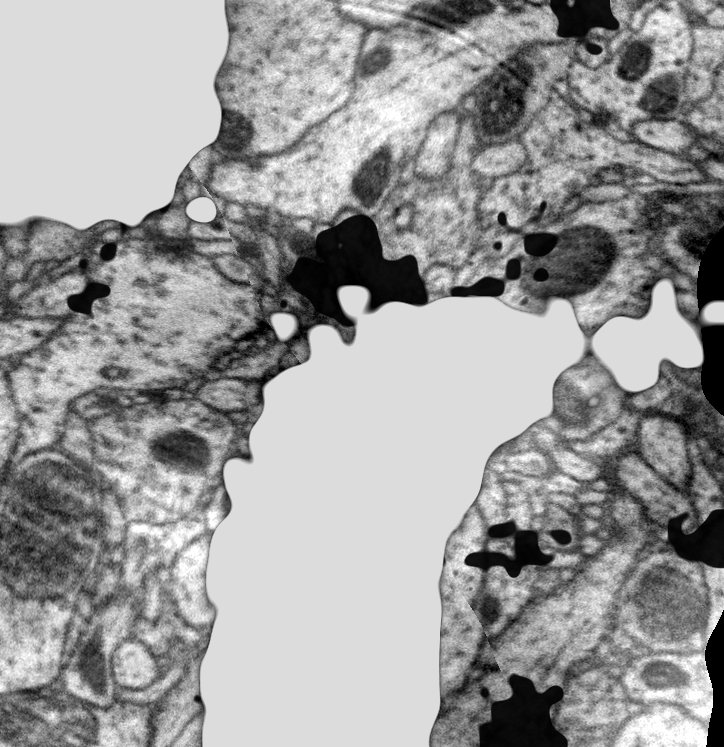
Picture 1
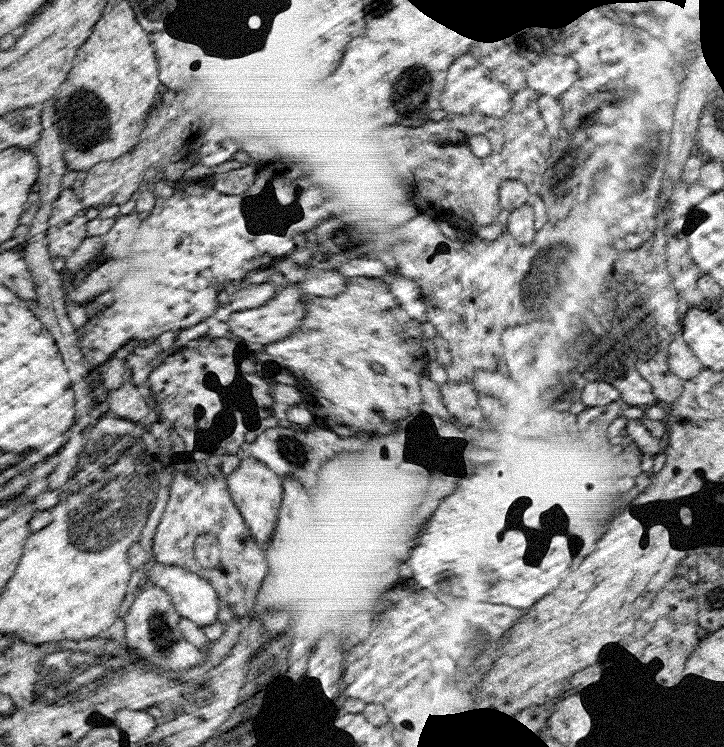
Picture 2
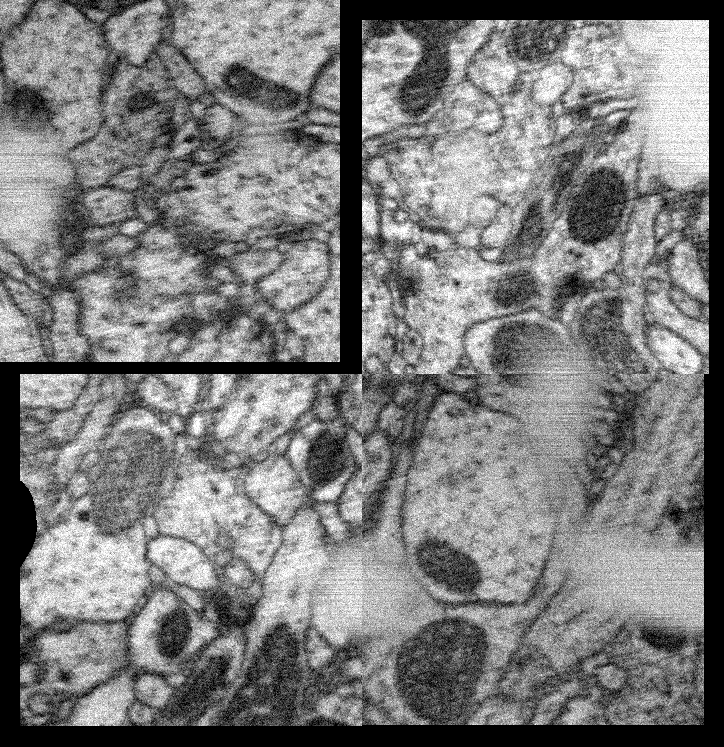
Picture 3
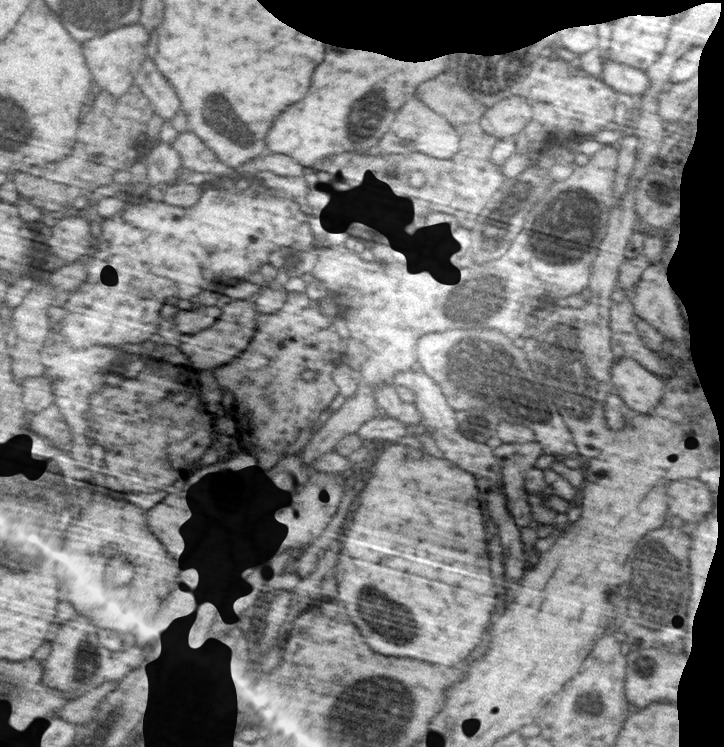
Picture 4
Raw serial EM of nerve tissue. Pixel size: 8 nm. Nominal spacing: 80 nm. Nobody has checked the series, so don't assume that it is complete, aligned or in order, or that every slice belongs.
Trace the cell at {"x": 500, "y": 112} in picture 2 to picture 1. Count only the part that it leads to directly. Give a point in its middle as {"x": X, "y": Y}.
{"x": 435, "y": 153}

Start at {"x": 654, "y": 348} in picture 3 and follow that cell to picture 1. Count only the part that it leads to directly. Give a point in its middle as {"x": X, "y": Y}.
{"x": 662, "y": 441}

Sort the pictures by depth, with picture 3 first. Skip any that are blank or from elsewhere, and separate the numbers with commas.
3, 4, 2, 1

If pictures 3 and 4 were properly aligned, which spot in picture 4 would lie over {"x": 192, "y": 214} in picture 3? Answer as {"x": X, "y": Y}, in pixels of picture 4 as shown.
{"x": 143, "y": 256}

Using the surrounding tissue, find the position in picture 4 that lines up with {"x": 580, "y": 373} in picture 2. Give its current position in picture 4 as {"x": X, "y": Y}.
{"x": 503, "y": 410}

